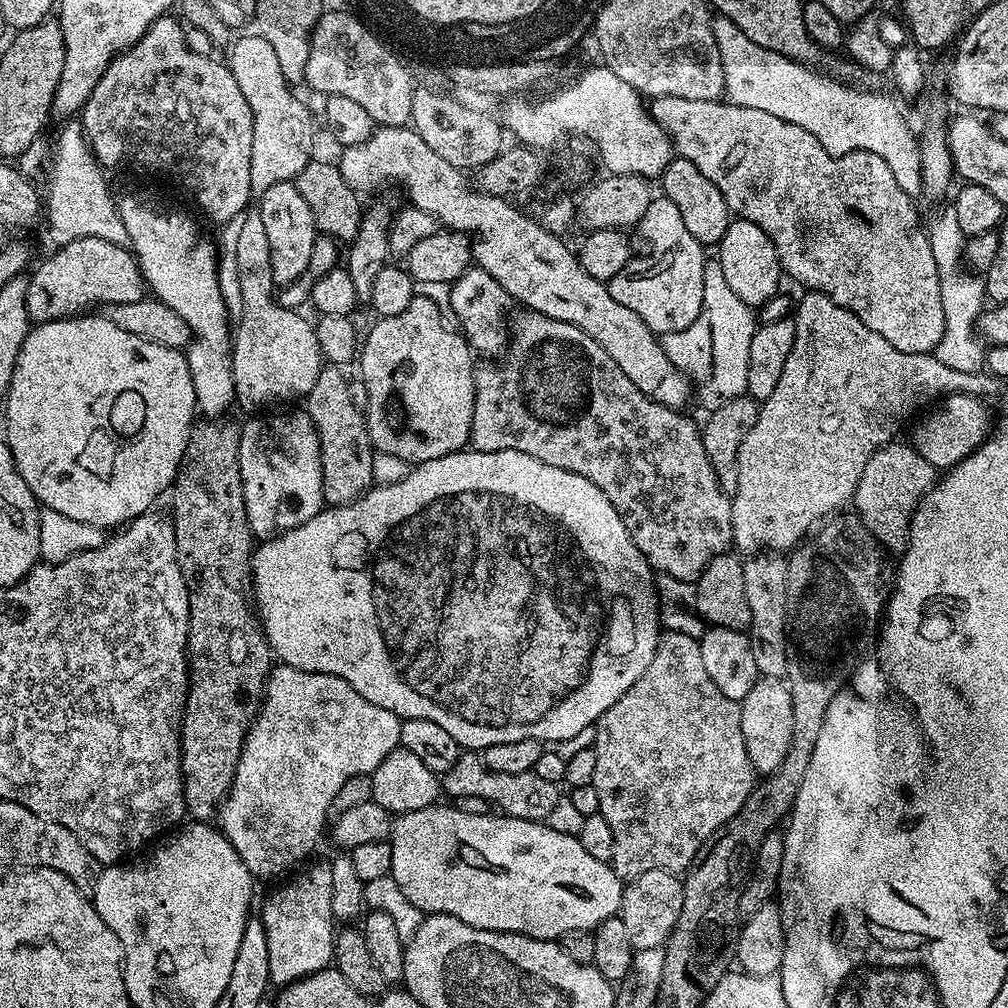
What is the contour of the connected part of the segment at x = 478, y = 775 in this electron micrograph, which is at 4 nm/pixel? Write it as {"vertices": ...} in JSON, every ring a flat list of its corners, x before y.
{"vertices":[[472,750,461,754,458,762,454,762,454,766,450,766,450,770,443,773,442,788,445,793,449,792,449,797,470,795,484,798,503,815,537,822,549,819,547,816,560,804,560,790,562,790,560,784,546,782,546,778,538,778,535,770,522,774,498,774,485,766,483,759]]}

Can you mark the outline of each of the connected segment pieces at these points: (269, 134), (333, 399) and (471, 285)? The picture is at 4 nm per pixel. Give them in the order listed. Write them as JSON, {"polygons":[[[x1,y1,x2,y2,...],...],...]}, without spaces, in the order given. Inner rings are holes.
{"polygons":[[[251,34,235,40,229,47,230,58,227,65,234,75,234,80,245,95,246,102,250,105,251,117,254,119,253,149,250,150,250,184,253,197,259,198,270,188,282,181,293,181,297,174,304,169,312,159,312,136,316,122,309,105,299,100,290,92,290,84,280,69,275,51,260,35]],[[324,366,318,374,317,381,313,388,306,395,306,411,308,417,314,422,318,442,320,443,320,453,322,454,322,486,324,487,324,499,329,505,349,504,358,497,364,495,369,488,373,487,372,479,372,458,374,449,372,440,368,436,368,421,364,413,357,410,354,402,350,399,348,389,349,377,343,376,341,369,336,366]],[[475,266,463,272,450,285,449,292,452,292,448,296,449,302,452,303,452,312,460,323,459,331,467,340,468,347,473,353,480,355,481,352,484,358,499,357,510,339,508,307,513,307,512,297,506,294,506,290,502,290,502,286,498,286,498,282,494,282,494,278,490,278,490,274]]]}

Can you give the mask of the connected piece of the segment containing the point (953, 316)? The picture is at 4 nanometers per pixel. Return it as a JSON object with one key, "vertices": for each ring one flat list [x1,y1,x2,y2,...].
{"vertices":[[945,214,941,220,934,221,932,225,929,223,926,231,934,262,938,266,944,311,944,333,934,354,938,362,946,362,946,366,953,370,979,372,986,364,986,348,976,330,976,321,980,319,981,311,986,304,983,279,962,266,966,237,955,216]]}

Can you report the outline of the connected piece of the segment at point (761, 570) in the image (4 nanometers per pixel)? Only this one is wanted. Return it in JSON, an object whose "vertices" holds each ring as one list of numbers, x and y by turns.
{"vertices":[[752,554,747,559,743,561,744,573,742,574,742,582,746,585,746,602,750,602,750,622,746,629,750,650,754,653,754,662,758,666,761,676,780,678,788,670,788,663,786,662,786,646,788,645,788,631,786,630,786,574,788,573,788,561,780,554]]}

